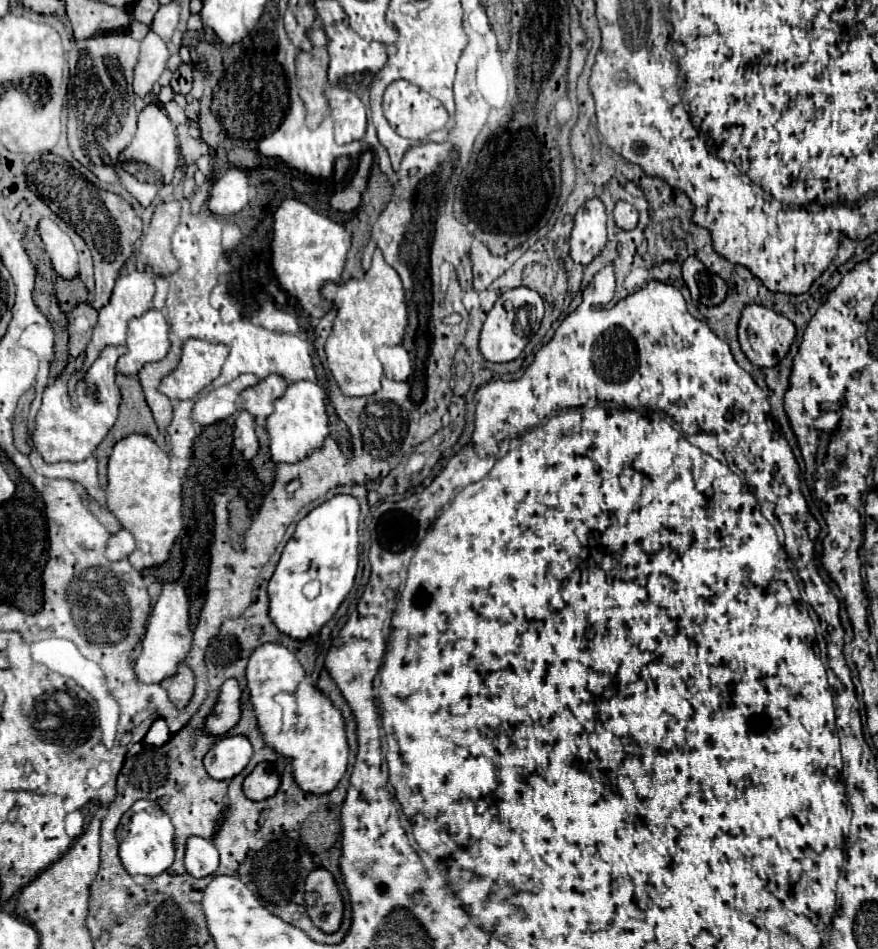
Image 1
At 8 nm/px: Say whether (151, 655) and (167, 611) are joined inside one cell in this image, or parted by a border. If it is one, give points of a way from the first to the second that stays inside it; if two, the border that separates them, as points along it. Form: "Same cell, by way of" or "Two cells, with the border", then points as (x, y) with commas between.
Same cell, by way of (159, 633)

